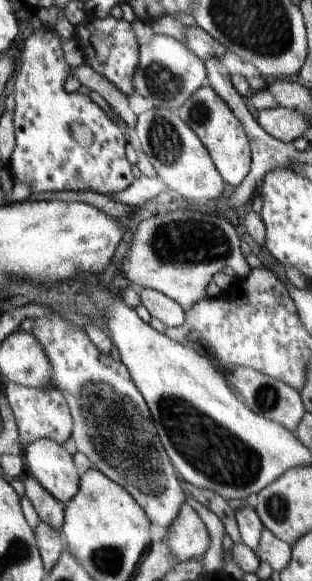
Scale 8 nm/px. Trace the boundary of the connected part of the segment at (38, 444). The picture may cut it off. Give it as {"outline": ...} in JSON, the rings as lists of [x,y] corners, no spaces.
{"outline":[[[38,440],[24,449],[25,475],[34,478],[44,491],[66,506],[80,487],[73,456],[52,440]]]}

